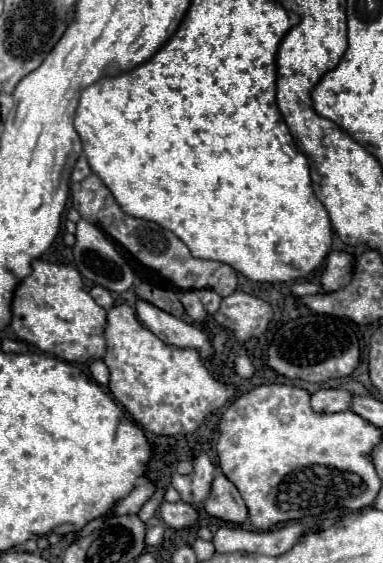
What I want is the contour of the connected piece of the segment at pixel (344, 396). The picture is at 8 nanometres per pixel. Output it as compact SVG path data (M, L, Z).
M319 390L311 396L311 406L315 412L343 412L351 408L353 394L347 390Z

